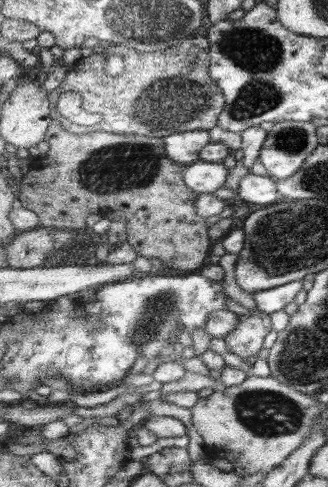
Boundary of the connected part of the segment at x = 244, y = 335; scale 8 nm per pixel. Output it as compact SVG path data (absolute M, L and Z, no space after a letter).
M259 310L248 316L240 316L237 329L225 337L227 349L241 359L256 356L263 349L263 342L271 332L272 325L271 315Z

